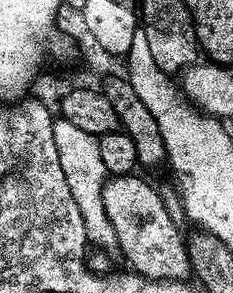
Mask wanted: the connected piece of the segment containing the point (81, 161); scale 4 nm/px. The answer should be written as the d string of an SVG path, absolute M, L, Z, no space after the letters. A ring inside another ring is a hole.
M60 117L54 120L53 132L56 152L59 153L59 163L67 179L67 187L83 213L86 242L107 252L116 252L118 238L107 218L106 210L103 209L102 191L109 174L103 161L100 160L98 138L84 132L83 129L76 128L75 125Z

